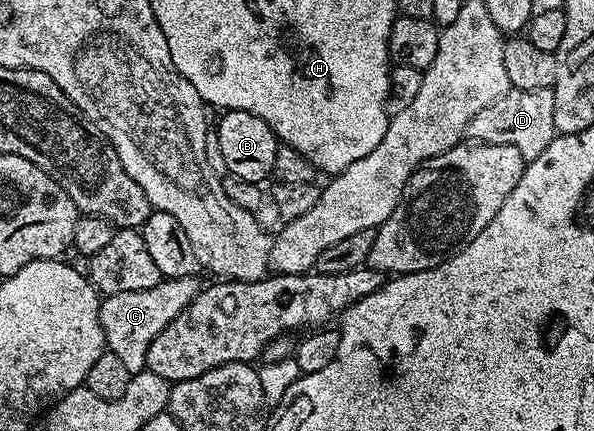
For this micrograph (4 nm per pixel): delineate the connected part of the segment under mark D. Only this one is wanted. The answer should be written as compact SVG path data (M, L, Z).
M553 88L544 90L520 90L505 92L492 106L484 106L476 118L466 127L466 136L479 144L516 146L527 162L536 159L554 141L559 131L556 126L556 98Z

